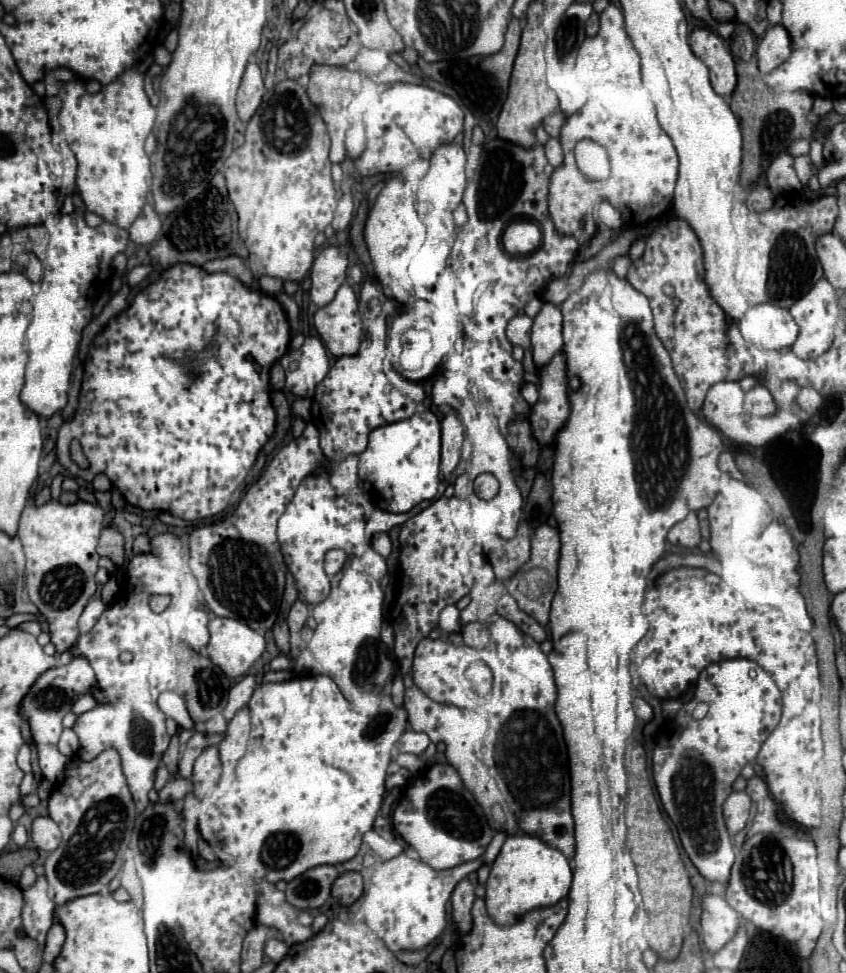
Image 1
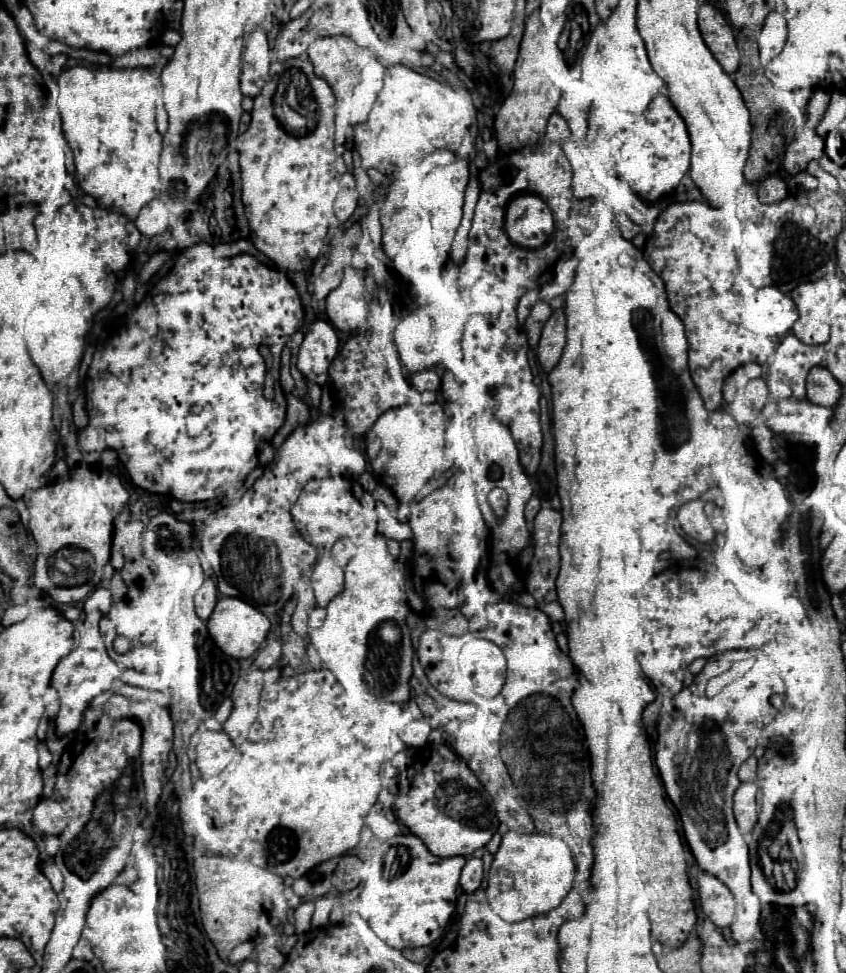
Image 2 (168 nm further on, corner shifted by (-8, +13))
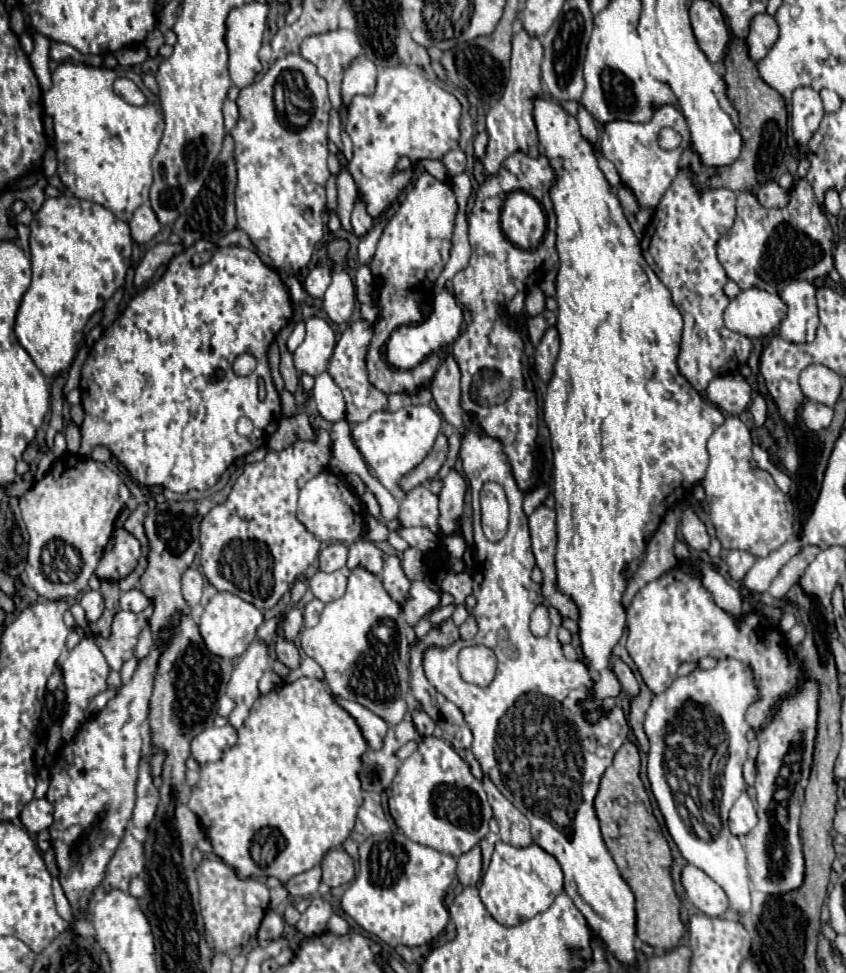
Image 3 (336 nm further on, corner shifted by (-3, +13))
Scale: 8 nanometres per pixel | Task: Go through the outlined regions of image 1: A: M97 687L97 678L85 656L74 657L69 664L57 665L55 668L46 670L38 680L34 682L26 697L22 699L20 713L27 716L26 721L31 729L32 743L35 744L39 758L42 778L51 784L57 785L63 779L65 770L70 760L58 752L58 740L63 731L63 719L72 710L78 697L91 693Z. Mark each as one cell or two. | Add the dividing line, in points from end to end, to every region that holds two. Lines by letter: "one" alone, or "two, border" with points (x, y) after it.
A: one

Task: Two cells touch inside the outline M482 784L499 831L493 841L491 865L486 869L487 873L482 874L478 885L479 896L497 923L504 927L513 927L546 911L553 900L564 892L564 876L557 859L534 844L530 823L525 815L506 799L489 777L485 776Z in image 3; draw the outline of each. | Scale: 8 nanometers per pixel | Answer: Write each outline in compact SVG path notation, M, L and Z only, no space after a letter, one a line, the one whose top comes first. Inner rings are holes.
M485 776L482 779L483 787L489 797L493 817L497 820L498 833L496 839L509 843L513 847L525 848L534 844L530 823L525 815L513 806L513 803L495 787L495 784Z
M495 839L491 865L482 874L478 885L479 896L489 914L504 927L536 917L553 904L553 900L564 892L564 876L561 865L538 845L519 848Z

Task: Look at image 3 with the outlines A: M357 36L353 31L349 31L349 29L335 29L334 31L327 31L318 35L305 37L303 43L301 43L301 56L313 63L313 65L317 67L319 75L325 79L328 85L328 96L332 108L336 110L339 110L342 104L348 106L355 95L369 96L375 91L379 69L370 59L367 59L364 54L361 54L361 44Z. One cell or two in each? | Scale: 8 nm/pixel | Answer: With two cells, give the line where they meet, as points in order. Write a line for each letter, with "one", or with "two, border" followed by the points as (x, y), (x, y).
A: two, border (362, 54), (357, 55), (344, 68), (340, 89), (342, 103)

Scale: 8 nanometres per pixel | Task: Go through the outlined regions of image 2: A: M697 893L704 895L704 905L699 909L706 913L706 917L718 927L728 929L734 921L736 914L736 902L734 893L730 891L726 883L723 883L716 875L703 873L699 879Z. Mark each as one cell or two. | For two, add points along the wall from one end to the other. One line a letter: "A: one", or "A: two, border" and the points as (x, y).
A: one

